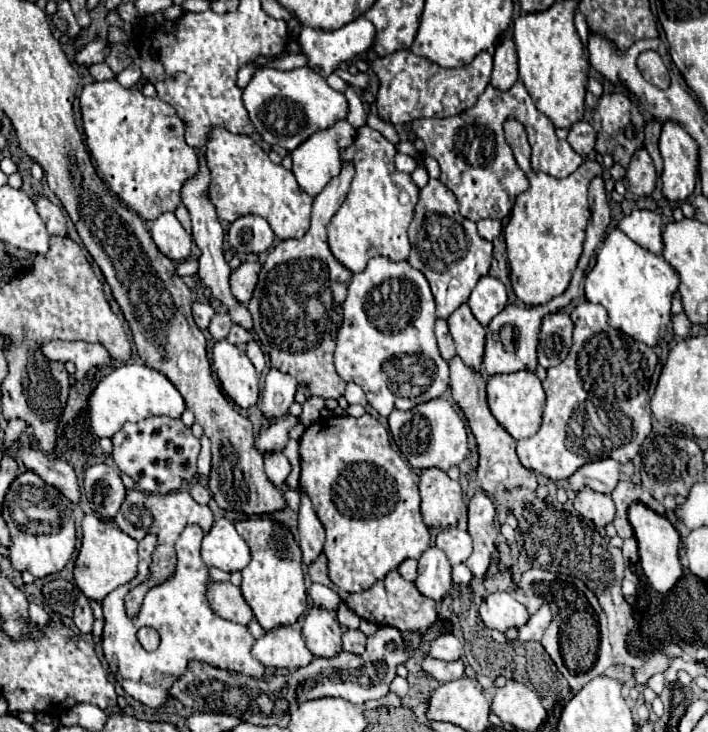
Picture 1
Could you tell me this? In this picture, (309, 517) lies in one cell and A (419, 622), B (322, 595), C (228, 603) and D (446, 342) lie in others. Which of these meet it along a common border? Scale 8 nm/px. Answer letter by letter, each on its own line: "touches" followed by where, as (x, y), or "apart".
A: touches (313, 560)
B: apart
C: apart
D: apart

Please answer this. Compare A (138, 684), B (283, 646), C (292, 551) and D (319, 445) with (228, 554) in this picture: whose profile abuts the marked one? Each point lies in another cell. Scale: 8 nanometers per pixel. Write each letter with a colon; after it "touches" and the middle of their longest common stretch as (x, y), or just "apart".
A: touches (200, 553)
B: apart
C: touches (246, 544)
D: apart

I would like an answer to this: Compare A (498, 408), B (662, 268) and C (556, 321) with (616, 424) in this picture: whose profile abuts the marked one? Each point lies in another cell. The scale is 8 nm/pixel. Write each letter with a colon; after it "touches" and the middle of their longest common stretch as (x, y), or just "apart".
A: touches (541, 415)
B: touches (608, 315)
C: touches (571, 344)

